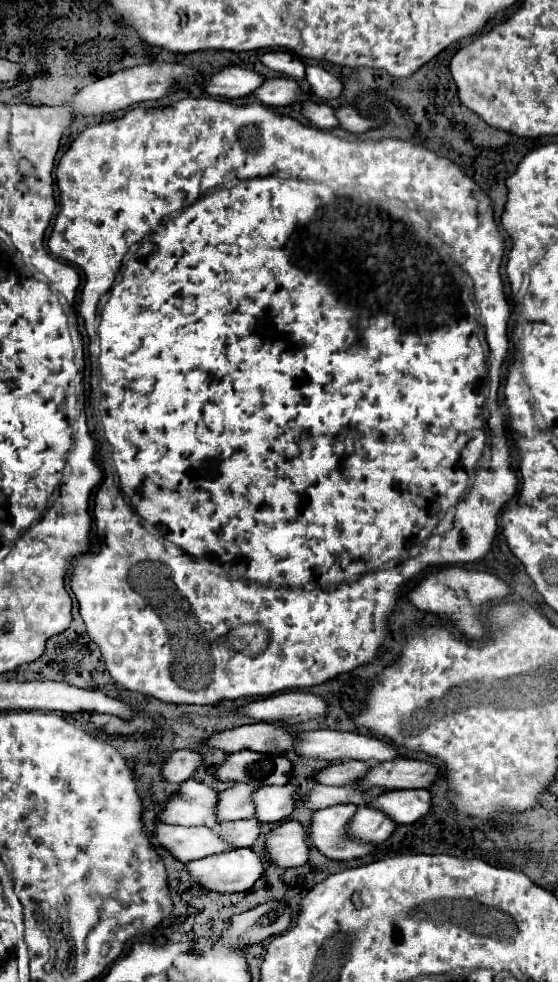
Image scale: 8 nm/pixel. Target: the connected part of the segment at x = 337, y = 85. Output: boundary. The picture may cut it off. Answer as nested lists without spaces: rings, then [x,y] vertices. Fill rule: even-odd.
[[[319,65],[317,67],[307,67],[307,81],[311,85],[311,91],[321,99],[335,99],[343,91],[341,81]]]

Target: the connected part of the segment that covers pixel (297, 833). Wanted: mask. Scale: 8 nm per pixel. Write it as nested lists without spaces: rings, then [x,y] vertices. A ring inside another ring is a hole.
[[[285,821],[267,835],[267,851],[279,867],[299,867],[309,859],[307,831],[299,821]]]

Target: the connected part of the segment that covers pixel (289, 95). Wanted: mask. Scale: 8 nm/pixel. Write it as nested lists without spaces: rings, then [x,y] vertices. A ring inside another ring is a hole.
[[[277,77],[277,79],[267,79],[253,95],[265,105],[285,107],[285,105],[291,105],[299,93],[301,93],[301,87],[297,85],[297,81],[289,77]]]

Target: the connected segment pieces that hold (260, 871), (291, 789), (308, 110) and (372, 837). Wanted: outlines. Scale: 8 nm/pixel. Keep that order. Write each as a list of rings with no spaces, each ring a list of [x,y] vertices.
[[[233,849],[187,863],[191,877],[199,885],[219,893],[249,891],[253,883],[265,875],[267,867],[269,863],[253,849]]]
[[[295,783],[279,785],[279,787],[261,787],[253,793],[253,801],[257,805],[255,817],[263,823],[275,823],[287,819],[295,811],[297,795]]]
[[[307,101],[307,103],[303,103],[303,115],[305,115],[311,123],[315,123],[319,129],[339,127],[339,125],[337,125],[337,119],[335,119],[335,109],[329,107],[327,103]]]
[[[359,807],[349,831],[353,835],[357,835],[357,839],[365,841],[365,843],[383,843],[385,839],[389,839],[397,829],[397,823],[393,823],[383,811],[377,811],[375,807]]]

